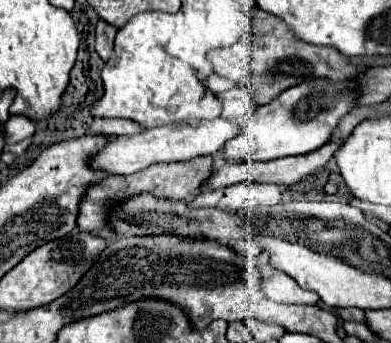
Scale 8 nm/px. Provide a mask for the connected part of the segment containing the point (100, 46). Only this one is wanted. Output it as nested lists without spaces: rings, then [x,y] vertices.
[[[98,21],[96,25],[96,51],[98,55],[106,61],[112,55],[112,47],[114,47],[114,37],[116,37],[116,27],[108,25],[106,21]]]

